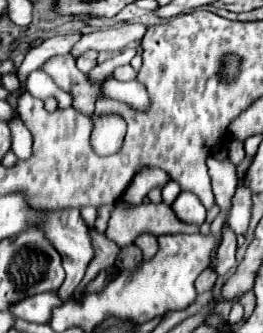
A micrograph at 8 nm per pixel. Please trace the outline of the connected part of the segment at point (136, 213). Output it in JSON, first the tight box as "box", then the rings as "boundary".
{"box":[105,201,199,247],"boundary":[[[117,201],[105,237],[115,241],[119,247],[127,247],[145,231],[159,237],[165,233],[193,233],[199,231],[199,227],[181,223],[173,209],[163,202],[123,207],[123,203]]]}

